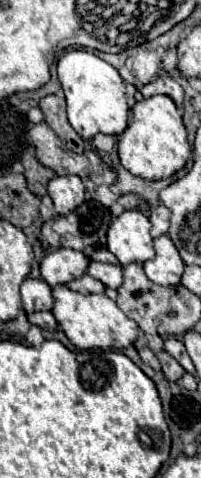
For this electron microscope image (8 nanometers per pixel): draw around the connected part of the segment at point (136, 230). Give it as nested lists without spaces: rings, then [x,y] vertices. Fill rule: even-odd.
[[[127,210],[111,222],[109,232],[107,232],[107,248],[109,248],[109,252],[113,252],[117,256],[121,266],[127,266],[131,262],[147,262],[155,256],[153,238],[151,238],[149,230],[151,230],[151,222],[143,212]]]

